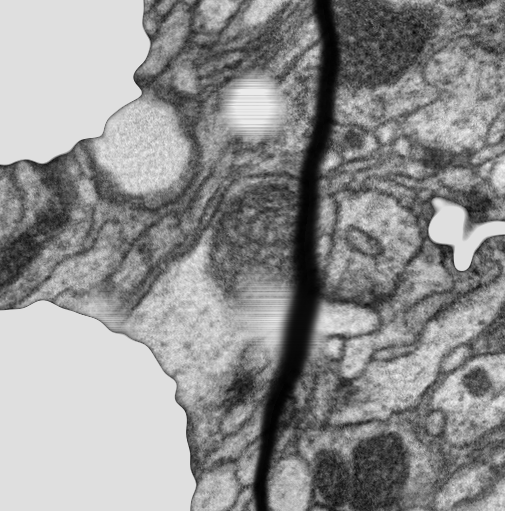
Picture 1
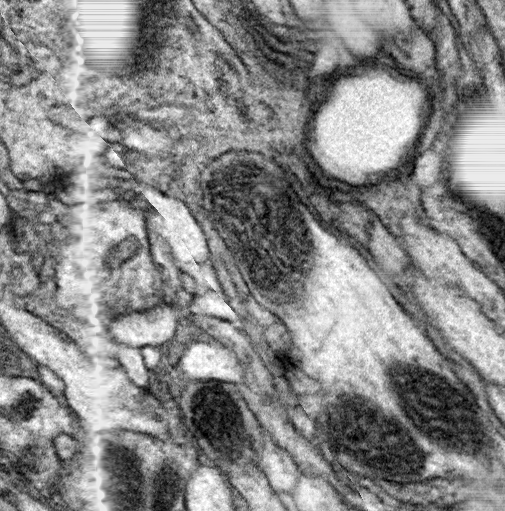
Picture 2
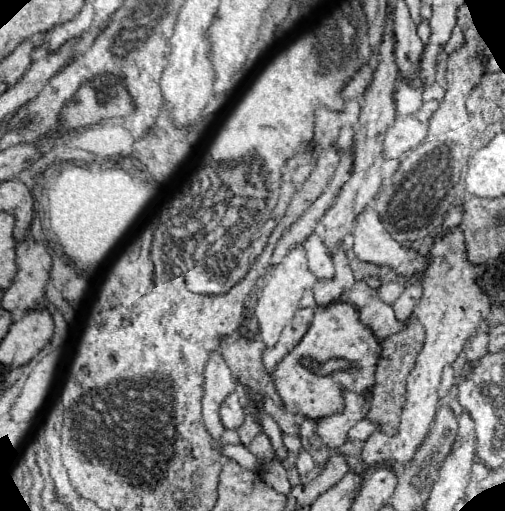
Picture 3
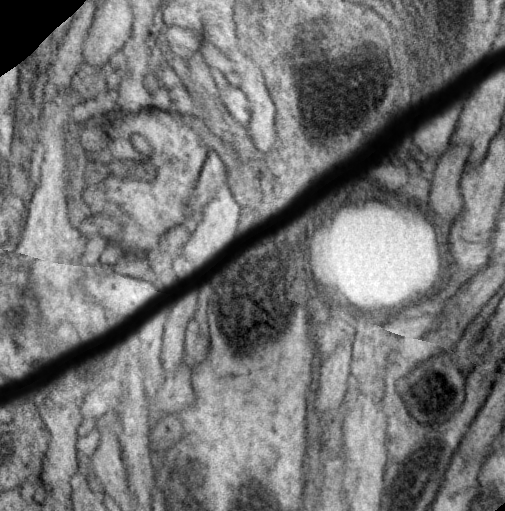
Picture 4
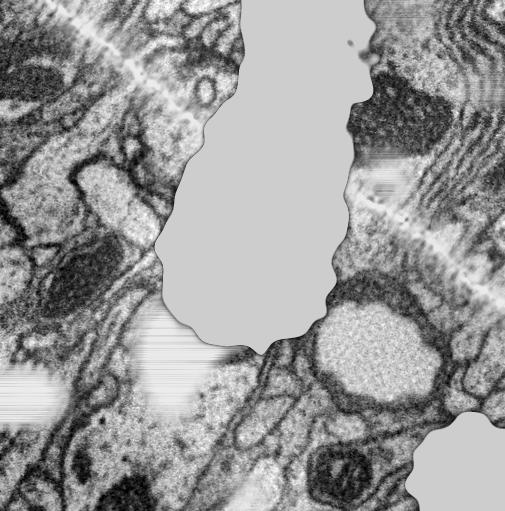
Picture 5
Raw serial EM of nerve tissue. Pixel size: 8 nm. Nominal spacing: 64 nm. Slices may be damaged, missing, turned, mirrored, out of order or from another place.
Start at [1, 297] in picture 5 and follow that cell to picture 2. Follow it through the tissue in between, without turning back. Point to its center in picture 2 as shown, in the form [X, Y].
[208, 498]

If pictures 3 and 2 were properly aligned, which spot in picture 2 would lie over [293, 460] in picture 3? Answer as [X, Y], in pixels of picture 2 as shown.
[52, 205]

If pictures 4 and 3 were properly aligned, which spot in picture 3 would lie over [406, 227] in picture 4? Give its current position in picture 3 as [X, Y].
[80, 237]

